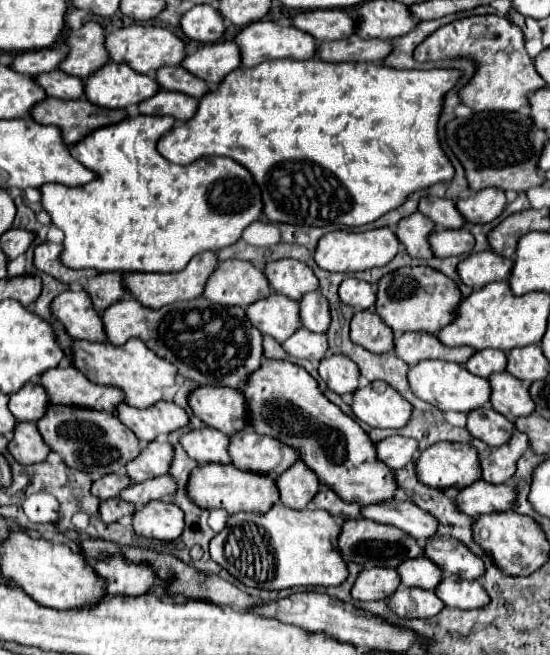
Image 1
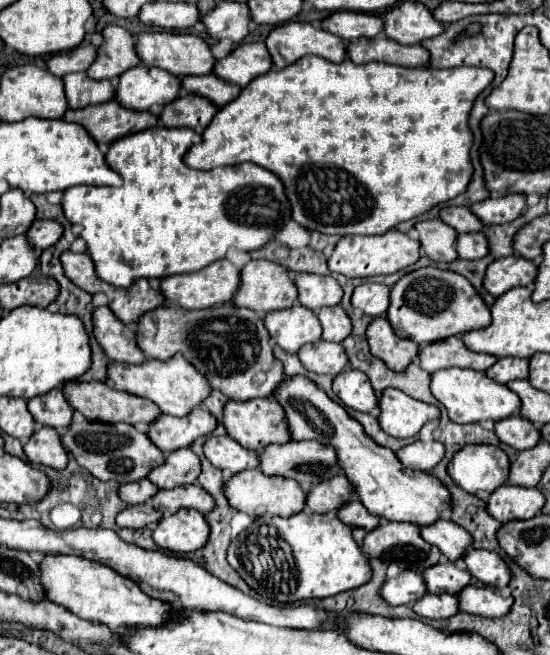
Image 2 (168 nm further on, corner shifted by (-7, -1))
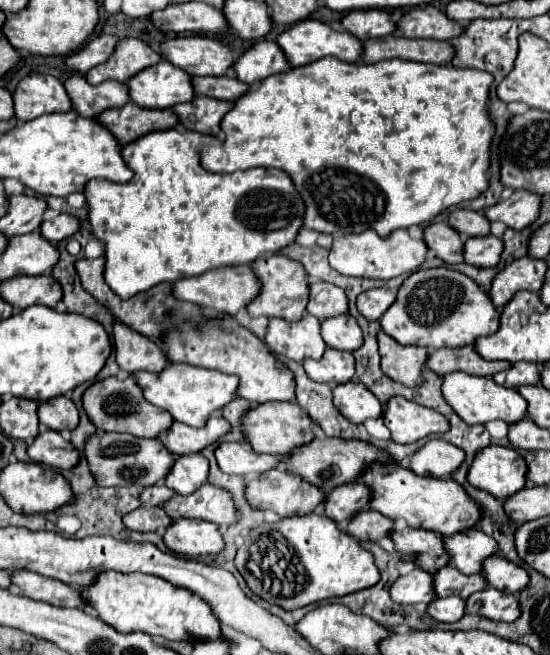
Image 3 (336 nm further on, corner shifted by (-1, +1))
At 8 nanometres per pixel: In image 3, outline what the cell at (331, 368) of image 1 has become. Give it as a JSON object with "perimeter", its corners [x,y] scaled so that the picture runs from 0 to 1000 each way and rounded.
{"perimeter":[[[635,583],[631,589],[613,589],[605,595],[605,614],[613,626],[642,647],[660,647],[671,638],[693,638],[693,614],[653,583]]]}

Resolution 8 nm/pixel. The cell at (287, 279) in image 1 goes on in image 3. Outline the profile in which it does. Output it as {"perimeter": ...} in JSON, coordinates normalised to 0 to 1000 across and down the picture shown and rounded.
{"perimeter":[[[595,431],[565,434],[562,464],[558,464],[562,479],[569,479],[580,489],[591,489],[591,485],[631,479],[631,473],[635,473],[635,458],[616,437]]]}

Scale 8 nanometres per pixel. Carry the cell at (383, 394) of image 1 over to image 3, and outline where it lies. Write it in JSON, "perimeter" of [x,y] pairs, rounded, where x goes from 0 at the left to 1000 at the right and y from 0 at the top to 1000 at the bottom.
{"perimeter":[[[711,608],[696,638],[711,656],[711,672],[725,678],[747,678],[816,656],[816,641],[805,632],[736,608]]]}

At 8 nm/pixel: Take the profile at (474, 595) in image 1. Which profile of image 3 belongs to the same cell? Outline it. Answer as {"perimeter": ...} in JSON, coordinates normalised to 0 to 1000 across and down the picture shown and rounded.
{"perimeter":[[[900,898],[856,907],[856,913],[849,913],[849,934],[907,950],[936,950],[947,940],[944,916],[933,907],[907,904]]]}

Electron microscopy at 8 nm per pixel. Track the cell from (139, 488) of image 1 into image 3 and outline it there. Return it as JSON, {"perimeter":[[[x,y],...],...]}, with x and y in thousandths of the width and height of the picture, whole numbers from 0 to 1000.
{"perimeter":[[[369,739],[362,748],[355,748],[344,757],[322,754],[322,760],[300,766],[296,779],[315,794],[355,791],[355,794],[387,797],[395,803],[420,803],[435,794],[420,751],[391,739]]]}

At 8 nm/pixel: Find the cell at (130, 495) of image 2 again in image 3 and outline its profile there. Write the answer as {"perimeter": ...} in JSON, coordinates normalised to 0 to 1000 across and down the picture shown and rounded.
{"perimeter":[[[296,736],[260,745],[256,751],[256,773],[296,773],[307,760],[315,760],[318,751],[311,745],[304,745]]]}

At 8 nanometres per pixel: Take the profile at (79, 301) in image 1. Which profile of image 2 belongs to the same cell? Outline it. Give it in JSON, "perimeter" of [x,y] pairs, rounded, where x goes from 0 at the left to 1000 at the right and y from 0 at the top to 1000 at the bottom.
{"perimeter":[[[195,467],[169,473],[169,510],[198,550],[235,556],[256,556],[264,550],[242,519],[242,504],[224,498]]]}

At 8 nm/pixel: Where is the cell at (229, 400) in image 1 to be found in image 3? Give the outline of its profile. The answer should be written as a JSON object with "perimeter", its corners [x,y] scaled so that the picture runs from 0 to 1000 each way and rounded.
{"perimeter":[[[489,614],[489,617],[453,626],[442,635],[442,660],[453,672],[453,678],[467,690],[496,693],[496,696],[511,696],[511,699],[522,699],[540,684],[562,678],[573,669],[569,650],[576,650],[576,644],[540,614]]]}

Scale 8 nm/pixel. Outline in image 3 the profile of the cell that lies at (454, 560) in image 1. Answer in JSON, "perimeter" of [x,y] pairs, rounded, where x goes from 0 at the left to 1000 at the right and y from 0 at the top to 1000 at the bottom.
{"perimeter":[[[911,849],[889,852],[878,861],[878,876],[889,889],[889,895],[904,898],[904,901],[922,901],[925,907],[944,910],[951,898],[962,895],[962,873]]]}

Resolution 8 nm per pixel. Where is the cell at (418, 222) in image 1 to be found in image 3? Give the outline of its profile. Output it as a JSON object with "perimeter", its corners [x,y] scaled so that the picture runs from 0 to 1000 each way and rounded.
{"perimeter":[[[809,339],[780,342],[773,348],[769,366],[776,369],[780,382],[795,388],[813,403],[838,403],[842,400],[842,366],[838,357]]]}

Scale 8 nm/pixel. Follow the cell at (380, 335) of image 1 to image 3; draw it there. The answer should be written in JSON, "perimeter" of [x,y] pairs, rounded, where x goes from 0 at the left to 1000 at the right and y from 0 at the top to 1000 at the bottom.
{"perimeter":[[[696,504],[689,507],[689,540],[693,540],[693,565],[711,580],[755,592],[769,583],[769,562],[776,553],[776,531],[765,528],[729,528],[722,519],[704,513]]]}

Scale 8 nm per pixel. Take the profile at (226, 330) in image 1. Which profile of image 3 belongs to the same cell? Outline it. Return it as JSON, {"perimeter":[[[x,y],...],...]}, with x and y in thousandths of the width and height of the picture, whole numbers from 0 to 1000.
{"perimeter":[[[384,489],[376,498],[365,501],[333,495],[329,501],[311,504],[296,516],[296,525],[311,553],[336,553],[347,559],[387,562],[405,571],[435,574],[435,605],[460,617],[536,611],[533,568],[489,537],[478,519],[438,501],[431,492],[424,492],[424,501],[413,501],[405,489]]]}

